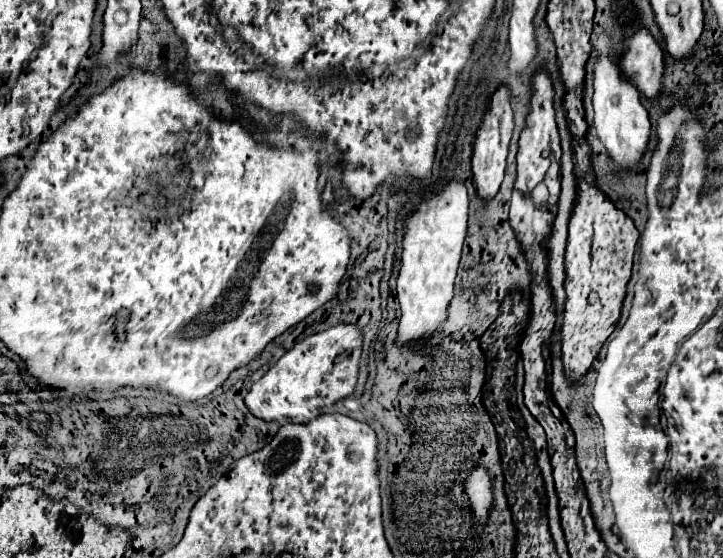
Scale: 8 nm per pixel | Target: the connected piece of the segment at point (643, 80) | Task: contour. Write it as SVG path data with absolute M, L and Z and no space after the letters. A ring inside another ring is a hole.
M638 29L634 35L628 37L620 63L626 77L632 73L638 75L634 85L640 93L644 93L648 99L660 95L664 75L664 53L646 29Z

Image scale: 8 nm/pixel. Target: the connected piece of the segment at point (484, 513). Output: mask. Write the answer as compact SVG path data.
M484 467L474 469L468 475L468 479L466 479L466 493L468 493L468 499L472 503L474 515L478 519L488 517L488 509L490 509L490 503L492 503L492 485L490 485L488 471Z

